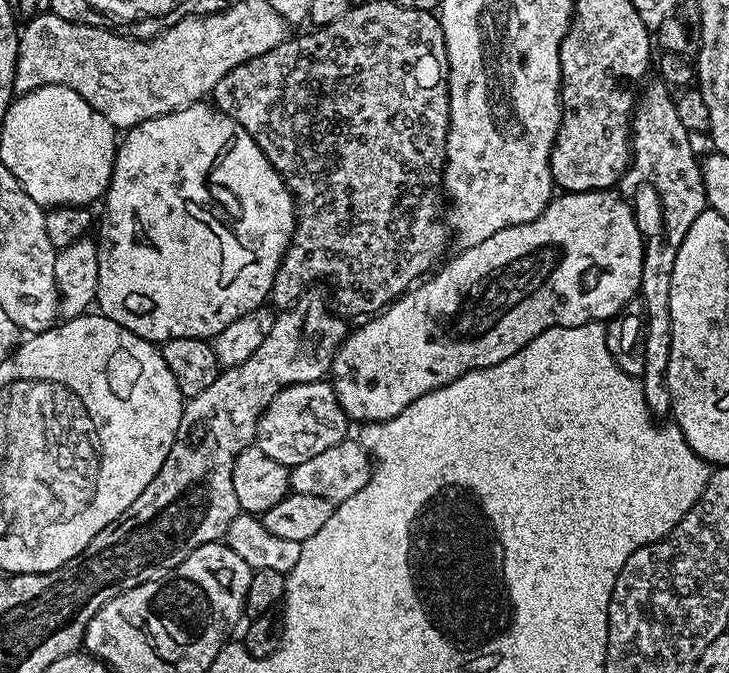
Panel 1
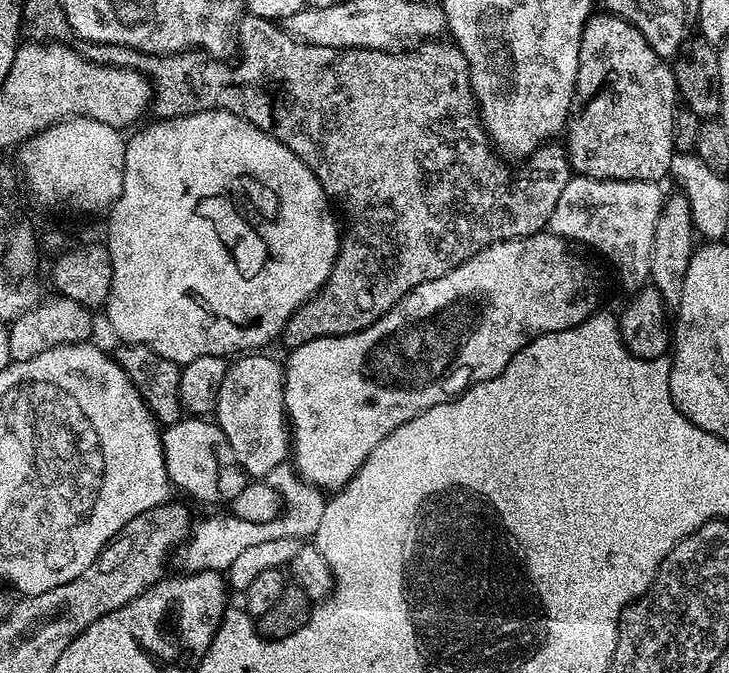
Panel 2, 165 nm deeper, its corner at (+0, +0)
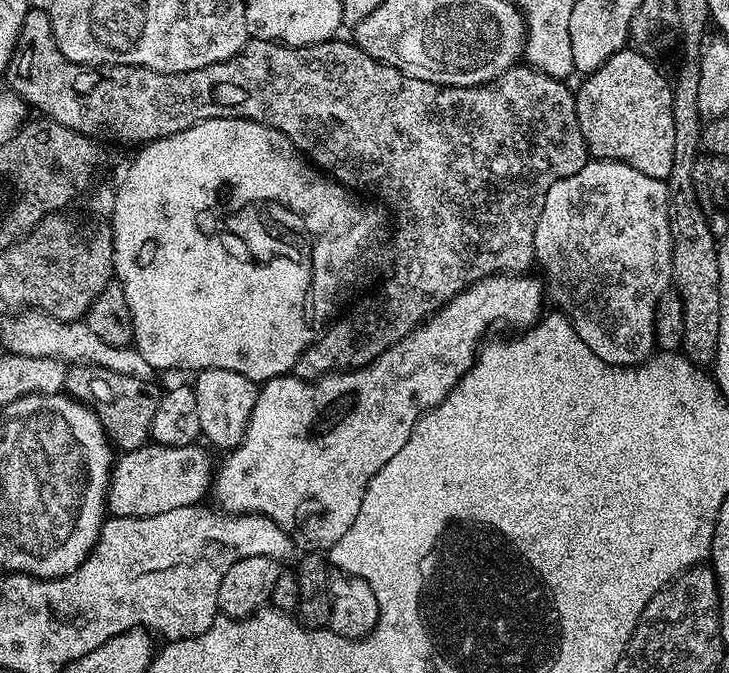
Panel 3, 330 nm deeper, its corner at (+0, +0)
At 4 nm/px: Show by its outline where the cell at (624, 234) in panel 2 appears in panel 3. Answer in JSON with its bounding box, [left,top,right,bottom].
[534,159,673,368]

